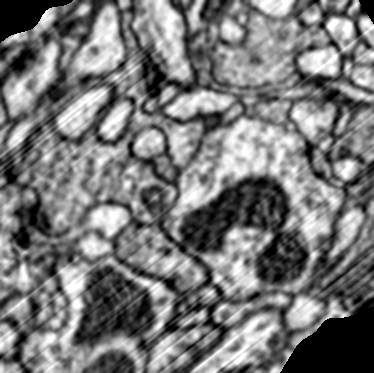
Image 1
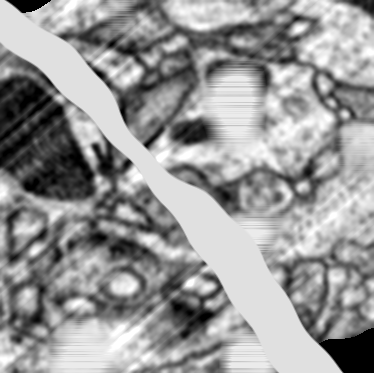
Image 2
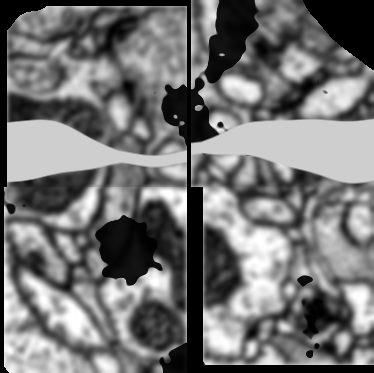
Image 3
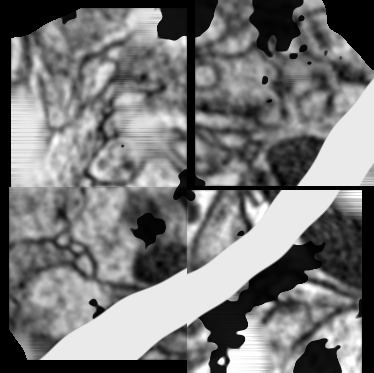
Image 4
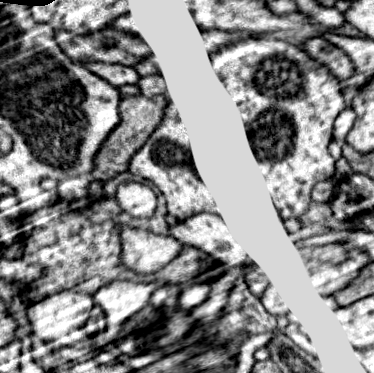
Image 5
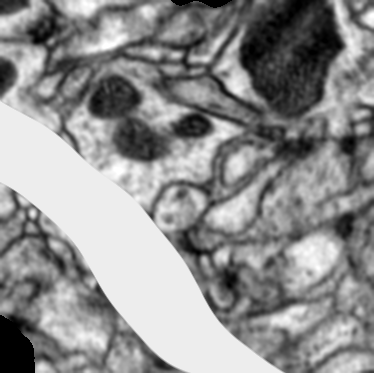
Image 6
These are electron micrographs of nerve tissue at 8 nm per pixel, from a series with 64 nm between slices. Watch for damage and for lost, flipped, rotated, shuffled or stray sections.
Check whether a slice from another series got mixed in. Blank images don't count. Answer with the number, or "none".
none

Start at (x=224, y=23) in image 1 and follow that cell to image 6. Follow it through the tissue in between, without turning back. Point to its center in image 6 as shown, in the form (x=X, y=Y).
(x=59, y=310)

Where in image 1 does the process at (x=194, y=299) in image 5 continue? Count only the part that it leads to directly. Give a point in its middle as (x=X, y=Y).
(x=166, y=90)

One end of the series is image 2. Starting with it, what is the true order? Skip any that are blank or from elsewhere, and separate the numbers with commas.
2, 4, 6, 5, 3, 1

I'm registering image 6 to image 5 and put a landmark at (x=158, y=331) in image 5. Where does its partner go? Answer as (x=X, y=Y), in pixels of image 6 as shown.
(x=225, y=292)

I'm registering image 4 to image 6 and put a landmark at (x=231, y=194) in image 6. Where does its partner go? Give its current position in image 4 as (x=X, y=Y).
(x=170, y=132)

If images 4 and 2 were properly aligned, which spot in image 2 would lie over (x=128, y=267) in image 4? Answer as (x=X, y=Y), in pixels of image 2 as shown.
(x=275, y=78)

